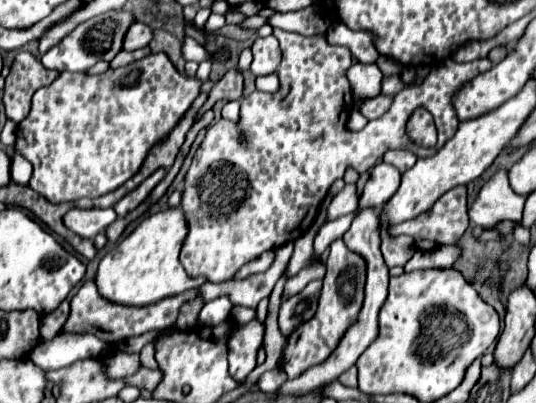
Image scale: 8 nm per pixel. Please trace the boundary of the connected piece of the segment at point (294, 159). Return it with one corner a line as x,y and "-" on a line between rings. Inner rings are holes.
273,29
273,35
279,39
283,59
277,69
279,91
263,93
253,91
241,101
239,121
221,119
207,129
203,143
199,145
193,163
185,175
185,187
181,197
181,209
185,209
189,233
183,241
179,261
185,267
189,277
205,277
207,281
221,283
233,279
233,275
249,261
257,259
269,249
279,249
287,241
301,237
317,219
321,201
327,197
331,183
345,175
347,167
353,167
359,173
369,171
389,149
409,149
417,157
435,155
457,131
459,121
451,105
453,93
475,75
491,69
491,59
483,57
471,63
455,63
445,59
431,69
421,87
403,89
395,95
389,111
365,125
361,131
349,131
347,119
351,109
351,89
347,81
347,69
351,65
351,53
347,47
327,43
325,33
321,35
299,35
283,29
-
417,107
427,107
435,119
439,141
433,149
417,147
405,133
405,121

